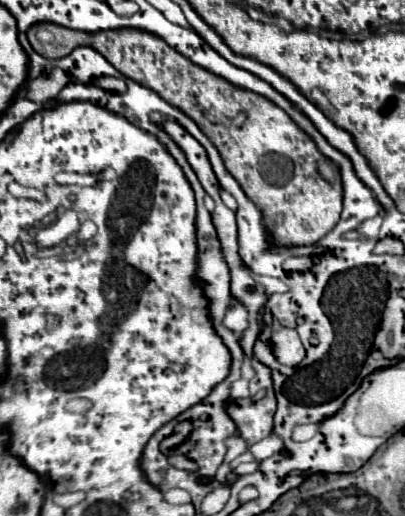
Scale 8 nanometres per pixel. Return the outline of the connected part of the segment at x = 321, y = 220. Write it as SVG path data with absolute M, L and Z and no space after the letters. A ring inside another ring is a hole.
M37 23L27 31L27 39L31 47L45 59L61 59L79 45L91 45L119 73L153 89L181 111L191 113L199 129L217 147L225 169L235 177L245 195L261 209L263 223L271 235L269 241L275 245L309 247L337 225L343 203L343 187L339 177L327 181L319 173L319 161L323 161L323 155L317 151L313 139L305 135L281 107L265 97L231 85L229 81L191 63L163 39L137 29L85 35L55 23ZM45 31L51 37L43 39ZM203 111L213 113L219 123L209 123Z

